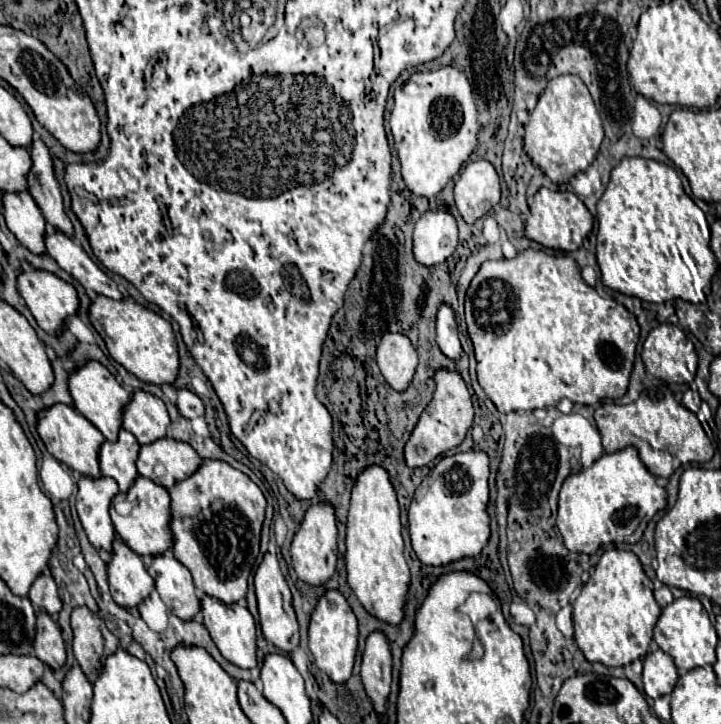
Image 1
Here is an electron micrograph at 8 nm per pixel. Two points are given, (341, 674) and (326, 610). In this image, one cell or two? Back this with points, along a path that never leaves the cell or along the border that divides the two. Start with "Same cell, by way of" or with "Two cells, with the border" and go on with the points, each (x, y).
Same cell, by way of (334, 643)

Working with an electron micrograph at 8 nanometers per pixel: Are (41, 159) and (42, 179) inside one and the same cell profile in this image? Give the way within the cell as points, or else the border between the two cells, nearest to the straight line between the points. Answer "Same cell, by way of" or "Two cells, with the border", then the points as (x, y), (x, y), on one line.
Same cell, by way of (45, 176)

